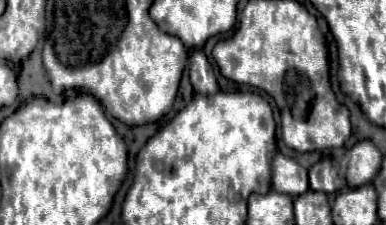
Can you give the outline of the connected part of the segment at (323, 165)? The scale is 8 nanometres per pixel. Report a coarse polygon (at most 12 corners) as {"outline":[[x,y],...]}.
{"outline":[[330,159],[308,171],[314,191],[336,193],[345,184]]}

